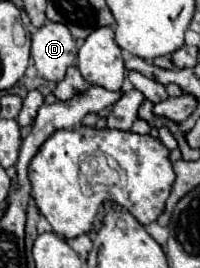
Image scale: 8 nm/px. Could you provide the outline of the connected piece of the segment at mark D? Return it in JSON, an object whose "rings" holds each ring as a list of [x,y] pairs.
{"rings":[[[47,21],[31,37],[31,57],[33,57],[33,63],[37,67],[37,73],[43,79],[47,79],[47,81],[55,81],[57,83],[57,81],[61,81],[65,77],[67,67],[71,67],[75,63],[77,41],[75,41],[75,37],[71,35],[71,31],[63,23]]]}

